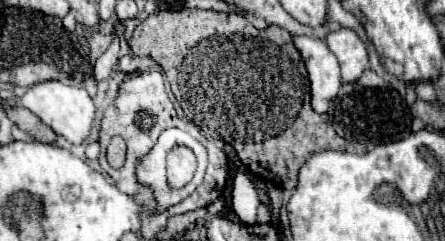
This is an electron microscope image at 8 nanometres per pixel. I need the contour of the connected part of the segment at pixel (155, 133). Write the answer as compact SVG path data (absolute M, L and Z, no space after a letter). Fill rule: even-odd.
M151 68L147 70L145 74L133 74L129 76L121 88L119 88L119 94L115 98L115 102L107 108L103 120L101 120L101 132L99 132L99 144L101 144L101 154L99 154L99 164L101 168L115 180L117 188L125 194L129 194L131 198L135 198L135 202L139 204L141 202L141 190L147 190L149 186L147 184L141 184L137 182L137 176L135 176L135 166L137 166L137 160L141 156L145 156L155 140L159 138L161 130L165 128L185 128L185 120L179 120L177 114L175 114L175 108L167 96L167 90L165 90L165 82L163 82L163 74L159 68ZM113 136L121 136L125 142L127 142L127 162L121 170L113 170L109 164L107 164L107 158L105 158L105 150L109 146L109 140Z

